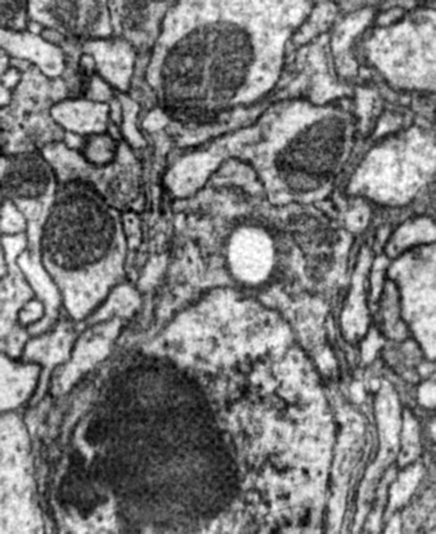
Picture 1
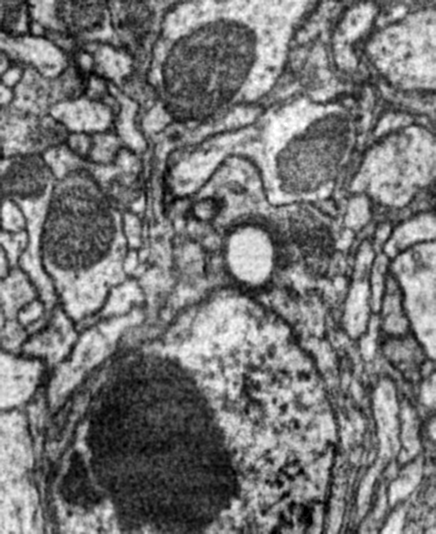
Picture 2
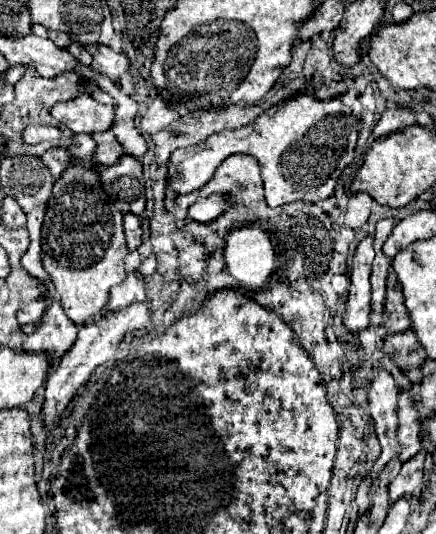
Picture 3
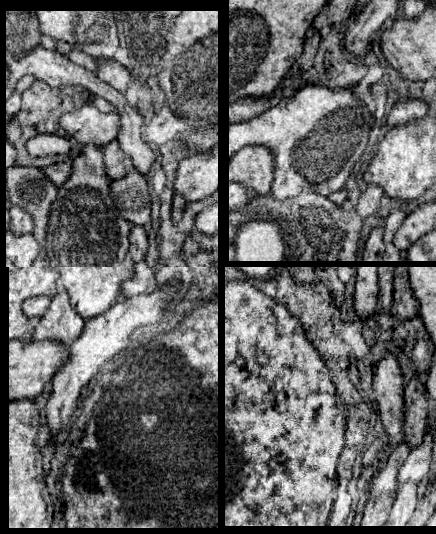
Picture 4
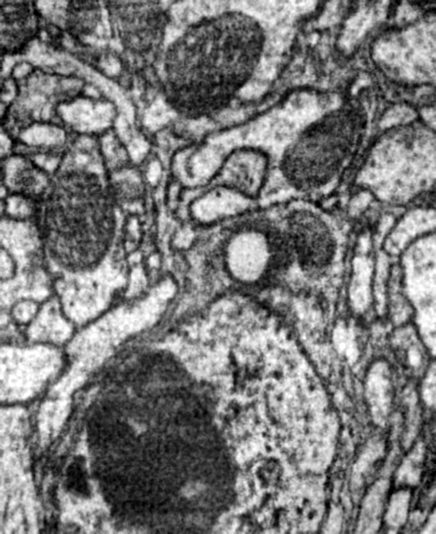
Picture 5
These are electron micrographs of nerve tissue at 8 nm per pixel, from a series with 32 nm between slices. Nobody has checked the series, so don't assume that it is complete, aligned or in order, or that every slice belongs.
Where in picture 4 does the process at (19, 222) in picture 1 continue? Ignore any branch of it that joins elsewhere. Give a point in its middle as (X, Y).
(21, 222)

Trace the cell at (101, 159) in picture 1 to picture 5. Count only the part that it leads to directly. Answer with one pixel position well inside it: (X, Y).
(114, 152)

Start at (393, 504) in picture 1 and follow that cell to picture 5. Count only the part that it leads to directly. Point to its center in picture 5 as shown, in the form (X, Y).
(410, 473)

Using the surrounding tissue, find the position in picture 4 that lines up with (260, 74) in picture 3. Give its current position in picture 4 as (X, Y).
(271, 67)

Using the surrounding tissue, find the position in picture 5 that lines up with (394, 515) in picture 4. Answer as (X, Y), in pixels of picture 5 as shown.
(387, 524)

